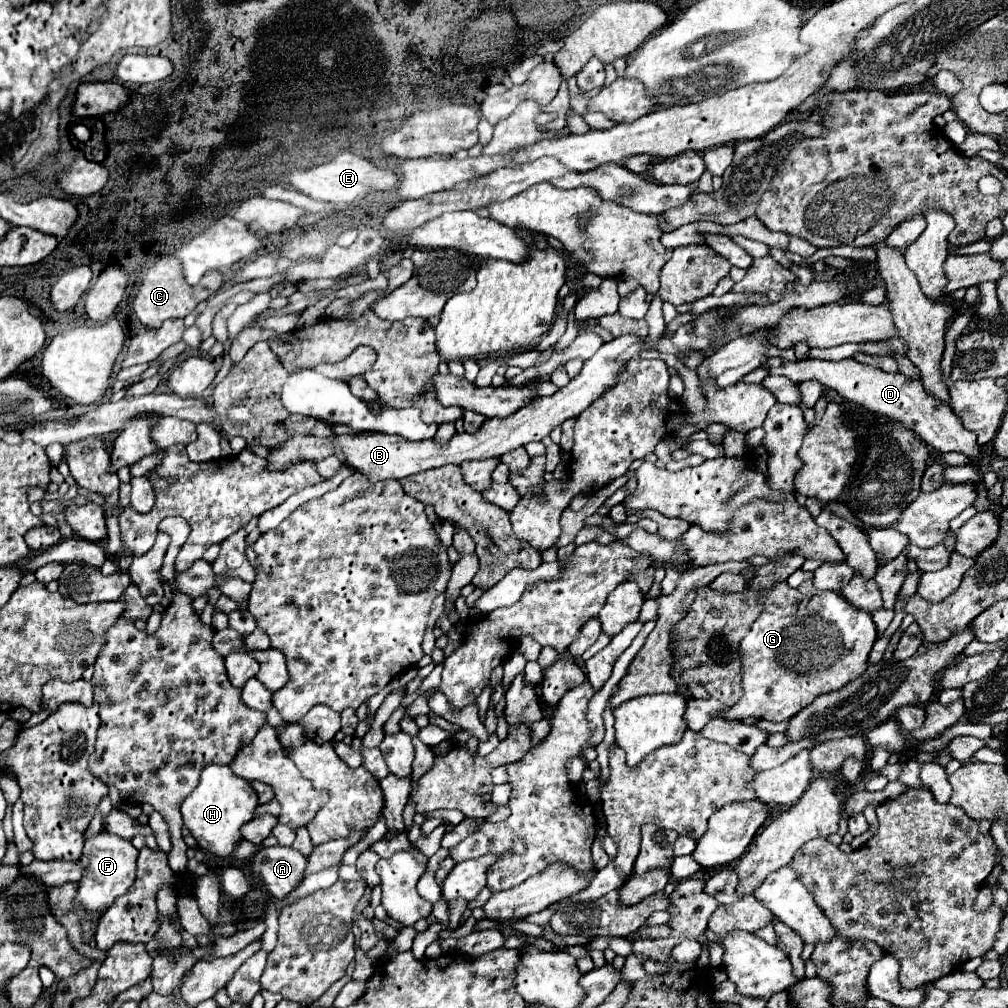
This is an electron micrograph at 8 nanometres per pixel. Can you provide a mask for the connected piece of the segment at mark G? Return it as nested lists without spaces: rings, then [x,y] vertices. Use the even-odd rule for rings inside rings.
[[[803,581],[801,583],[801,593],[807,597],[817,597],[819,599],[819,611],[809,613],[811,617],[773,617],[769,613],[763,613],[755,625],[751,627],[749,635],[741,641],[739,645],[739,655],[741,655],[742,665],[742,685],[744,692],[743,697],[739,699],[737,705],[731,709],[716,699],[691,699],[685,711],[685,723],[691,731],[701,731],[703,725],[713,719],[712,713],[718,712],[726,720],[742,720],[747,717],[757,717],[757,719],[767,719],[767,721],[787,721],[795,713],[799,713],[805,705],[809,705],[815,697],[823,693],[831,693],[847,685],[849,681],[857,679],[865,669],[867,669],[867,659],[871,653],[871,647],[877,639],[875,623],[871,619],[869,611],[855,609],[841,593],[835,591],[819,591],[813,587],[813,581]]]

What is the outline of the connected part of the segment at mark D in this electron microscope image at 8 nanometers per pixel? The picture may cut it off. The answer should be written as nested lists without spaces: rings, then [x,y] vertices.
[[[781,357],[773,359],[773,367],[769,367],[773,375],[785,375],[795,383],[803,383],[809,379],[817,379],[821,385],[835,389],[845,401],[857,403],[873,413],[885,415],[895,419],[915,431],[929,447],[947,453],[957,451],[967,457],[979,455],[977,435],[963,427],[959,417],[951,411],[951,407],[935,397],[931,397],[921,381],[911,381],[901,373],[885,373],[877,367],[869,367],[857,363],[855,359],[841,359],[841,361],[823,361],[823,359],[805,359],[805,361],[785,361]]]

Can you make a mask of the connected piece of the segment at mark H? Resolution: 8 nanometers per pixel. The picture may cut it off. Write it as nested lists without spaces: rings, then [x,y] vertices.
[[[207,765],[201,773],[197,789],[181,805],[183,821],[197,845],[217,857],[231,857],[237,845],[243,841],[241,827],[255,817],[257,793],[249,781],[237,777],[227,765]]]

